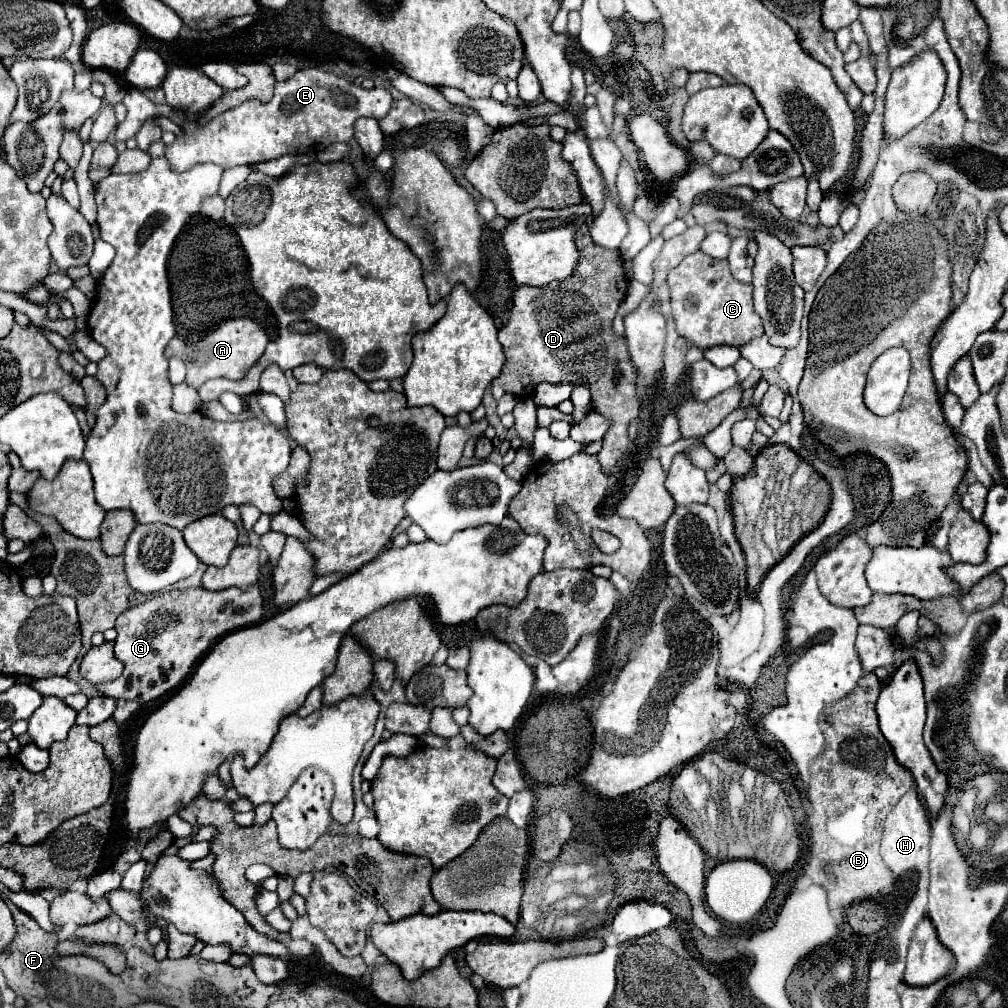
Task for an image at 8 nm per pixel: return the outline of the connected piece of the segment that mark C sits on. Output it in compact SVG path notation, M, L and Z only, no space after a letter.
M693 252L667 278L671 292L671 308L677 332L695 342L701 350L711 346L743 346L764 333L762 320L753 304L753 286L737 282L731 276L729 262Z

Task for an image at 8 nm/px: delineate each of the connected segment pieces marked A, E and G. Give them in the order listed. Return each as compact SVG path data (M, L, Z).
M237 318L223 322L197 343L189 345L178 336L173 337L165 348L165 356L167 359L174 356L183 358L187 365L187 384L199 388L211 378L241 380L263 356L267 342L269 338L259 324L255 324L251 318Z
M305 68L295 72L289 80L275 84L275 94L267 104L259 104L257 100L243 102L219 116L215 116L211 122L201 126L197 120L185 120L183 134L175 138L171 146L165 148L165 158L169 160L169 166L173 172L185 172L195 164L219 164L223 168L233 168L239 164L257 164L281 158L285 154L311 154L321 152L329 144L335 142L349 142L351 130L357 118L361 116L373 116L383 118L391 108L391 94L385 88L371 88L365 90L353 82L349 82L343 76L337 76L333 72L325 72L321 68Z
M257 584L247 592L243 592L241 588L211 592L199 586L159 594L139 606L129 608L117 618L115 656L125 664L125 670L119 678L103 684L93 684L93 688L111 698L135 700L139 704L151 702L179 686L193 672L199 658L217 640L233 630L257 624L261 616L263 598Z

